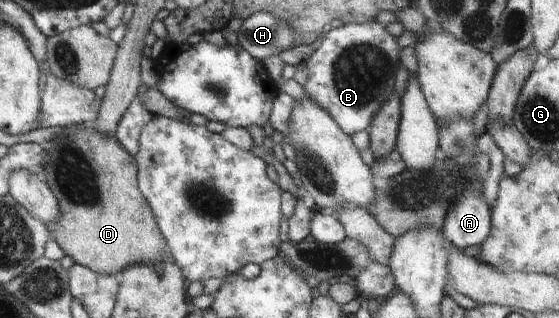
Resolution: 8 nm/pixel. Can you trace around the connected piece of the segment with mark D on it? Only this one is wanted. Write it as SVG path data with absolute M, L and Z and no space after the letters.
M92 124L56 126L55 135L43 145L43 148L46 155L43 176L60 207L58 219L46 223L46 227L50 238L58 243L65 255L100 275L119 276L128 265L136 263L156 265L158 261L162 261L168 254L167 245L160 228L156 225L152 208L138 189L139 172L135 157L116 141L115 136L98 133Z

